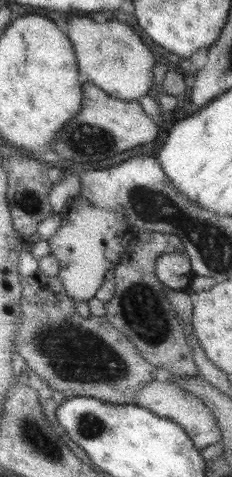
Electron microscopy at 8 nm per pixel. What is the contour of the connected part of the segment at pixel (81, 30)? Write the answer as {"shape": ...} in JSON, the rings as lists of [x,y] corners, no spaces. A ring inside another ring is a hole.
{"shape":[[[73,17],[67,21],[67,27],[67,37],[75,50],[82,81],[94,83],[111,97],[120,100],[137,100],[147,93],[153,93],[153,55],[129,25],[121,21],[98,23],[83,17]]]}

